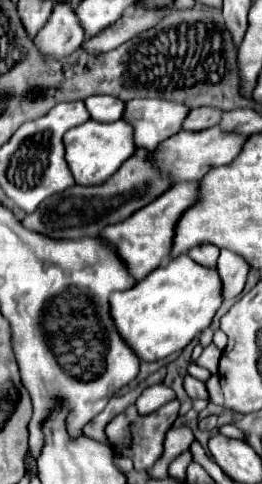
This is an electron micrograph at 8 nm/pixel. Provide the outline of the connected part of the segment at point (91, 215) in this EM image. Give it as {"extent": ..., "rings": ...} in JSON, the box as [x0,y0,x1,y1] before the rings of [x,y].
{"extent":[21,149,171,239],"rings":[[[137,149],[135,155],[127,159],[127,163],[123,163],[123,167],[119,167],[119,171],[111,175],[111,179],[107,179],[103,185],[93,187],[73,185],[71,189],[45,199],[35,209],[35,213],[27,215],[21,221],[23,227],[55,239],[81,239],[81,237],[95,237],[103,227],[127,219],[131,213],[155,201],[163,191],[171,187],[169,179],[161,177],[147,163],[145,155],[147,155],[145,149]]]}

